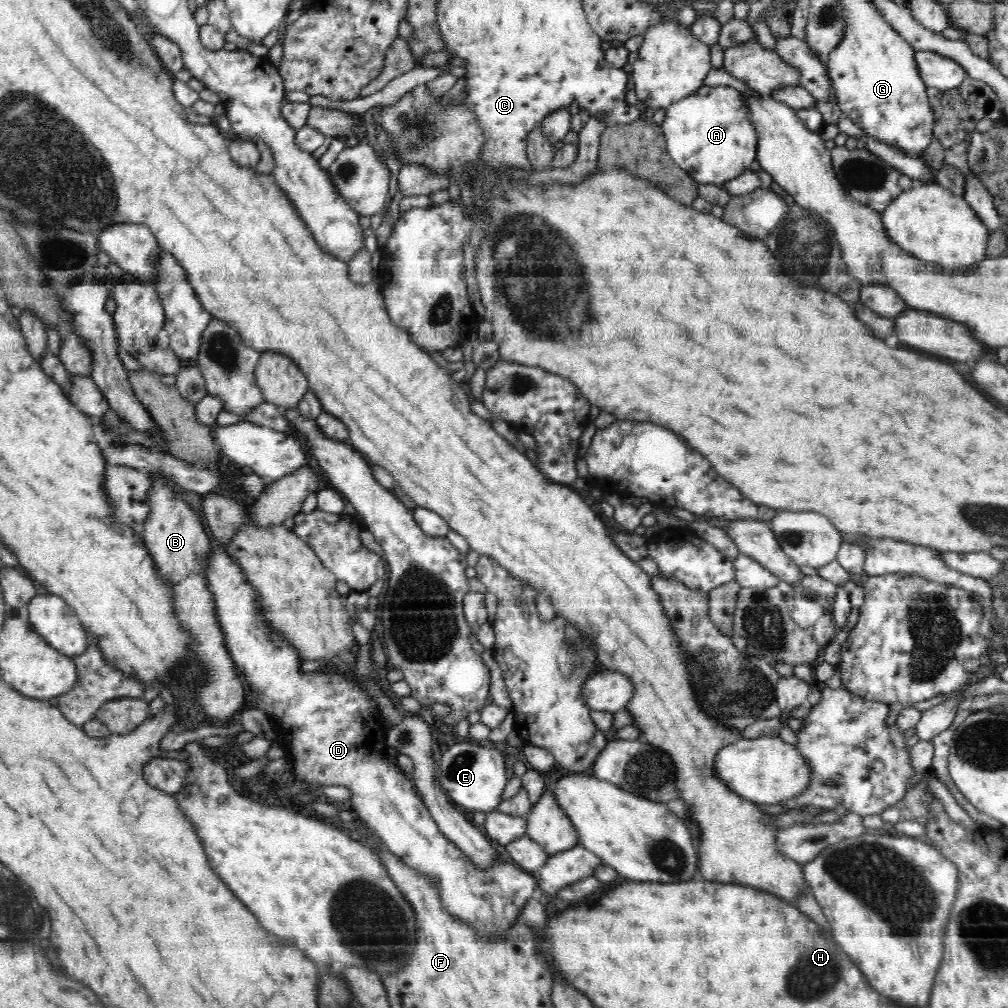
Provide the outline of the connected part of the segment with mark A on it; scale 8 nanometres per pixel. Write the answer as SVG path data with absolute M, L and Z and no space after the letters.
M702 85L694 94L672 102L665 110L665 119L660 125L667 144L670 158L687 171L688 175L698 184L712 184L723 186L745 171L751 171L751 164L757 160L759 135L750 117L746 97L730 86Z

